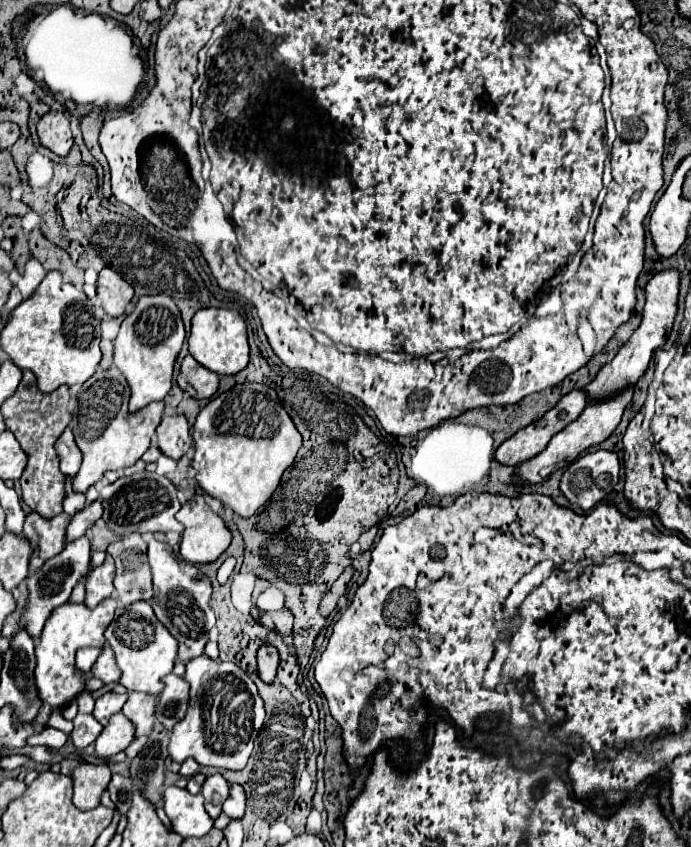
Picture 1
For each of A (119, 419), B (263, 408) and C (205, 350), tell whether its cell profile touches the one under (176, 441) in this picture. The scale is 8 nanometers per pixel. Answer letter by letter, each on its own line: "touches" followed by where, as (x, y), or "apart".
A: touches (156, 428)
B: touches (191, 441)
C: apart

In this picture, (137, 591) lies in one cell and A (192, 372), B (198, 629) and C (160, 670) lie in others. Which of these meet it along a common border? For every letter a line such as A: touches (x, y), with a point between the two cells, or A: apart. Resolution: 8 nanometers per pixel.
A: apart
B: touches (150, 569)
C: touches (133, 601)

